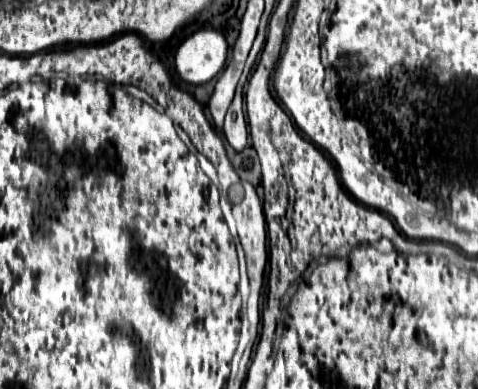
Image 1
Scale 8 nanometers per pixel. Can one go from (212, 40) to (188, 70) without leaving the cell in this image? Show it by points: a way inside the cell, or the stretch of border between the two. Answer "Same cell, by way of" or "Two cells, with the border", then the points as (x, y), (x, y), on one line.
Same cell, by way of (198, 55)

